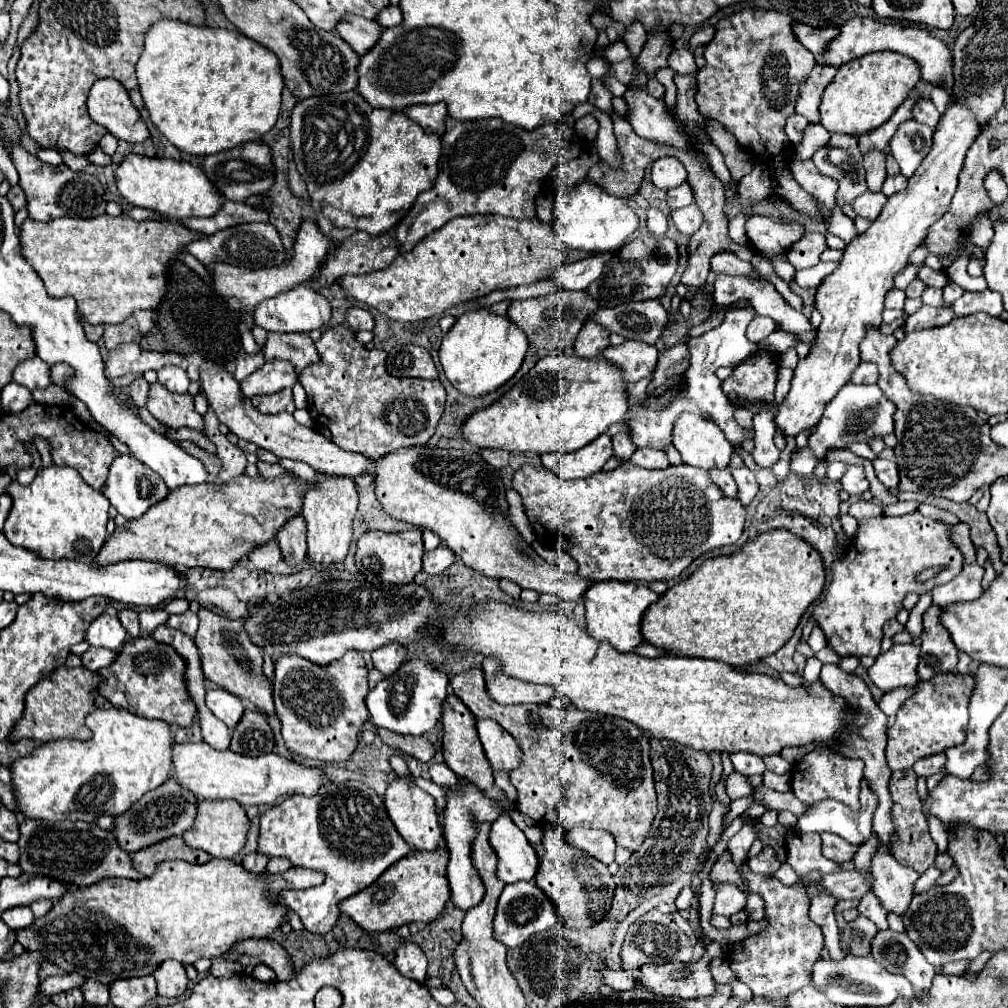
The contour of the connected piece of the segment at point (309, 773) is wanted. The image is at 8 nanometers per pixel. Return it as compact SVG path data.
M205 741L201 743L181 743L173 749L173 771L171 777L179 781L179 785L191 789L199 799L235 799L241 805L275 805L287 795L317 795L319 787L329 779L327 775L303 763L293 761L291 757L267 753L261 757L245 757L233 753L231 749L217 751Z

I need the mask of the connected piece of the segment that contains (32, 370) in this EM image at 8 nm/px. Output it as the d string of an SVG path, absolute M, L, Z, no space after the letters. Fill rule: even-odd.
M33 357L33 361L19 363L13 379L31 391L45 389L51 385L51 367L45 361L39 361L39 357Z

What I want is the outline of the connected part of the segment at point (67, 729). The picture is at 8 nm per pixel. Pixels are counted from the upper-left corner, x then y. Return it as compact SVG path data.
M61 667L49 677L37 681L25 697L25 713L15 725L9 739L37 739L55 741L63 737L75 737L81 741L91 739L91 731L85 727L85 717L95 709L93 691L103 683L103 677L85 667Z

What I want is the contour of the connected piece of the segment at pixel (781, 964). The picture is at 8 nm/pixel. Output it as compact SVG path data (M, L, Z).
M723 853L713 869L711 879L715 881L735 881L741 887L741 877L749 879L749 893L759 893L765 899L765 919L769 921L767 929L757 935L749 935L745 941L729 945L725 955L731 961L731 969L739 977L739 981L747 983L755 997L787 997L787 985L809 985L813 963L821 957L823 951L823 933L809 919L809 901L803 897L803 889L799 883L793 887L781 885L779 879L767 879L765 875L755 875L747 865L741 869L735 867L729 853Z

